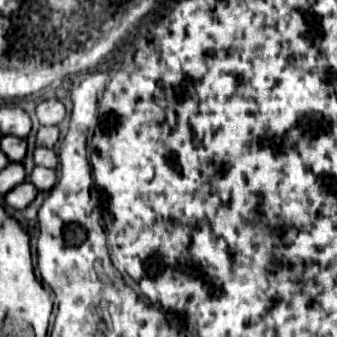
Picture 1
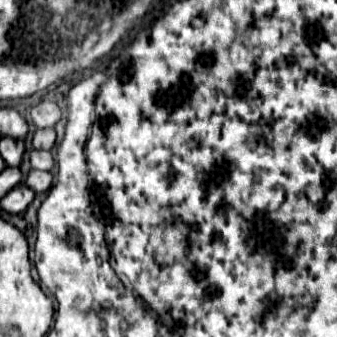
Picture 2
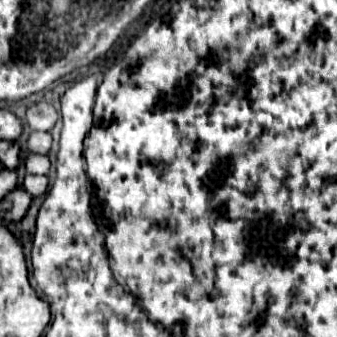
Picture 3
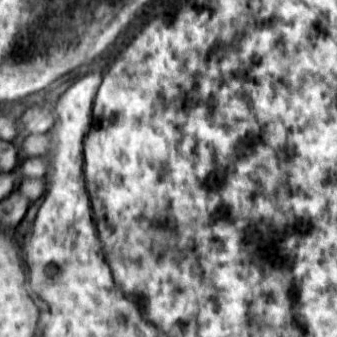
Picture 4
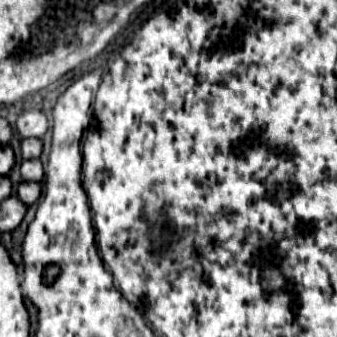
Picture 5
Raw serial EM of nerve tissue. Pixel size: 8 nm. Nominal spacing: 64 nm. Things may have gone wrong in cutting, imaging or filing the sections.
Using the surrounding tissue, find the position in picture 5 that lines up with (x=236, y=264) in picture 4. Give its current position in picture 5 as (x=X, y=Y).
(x=236, y=264)

